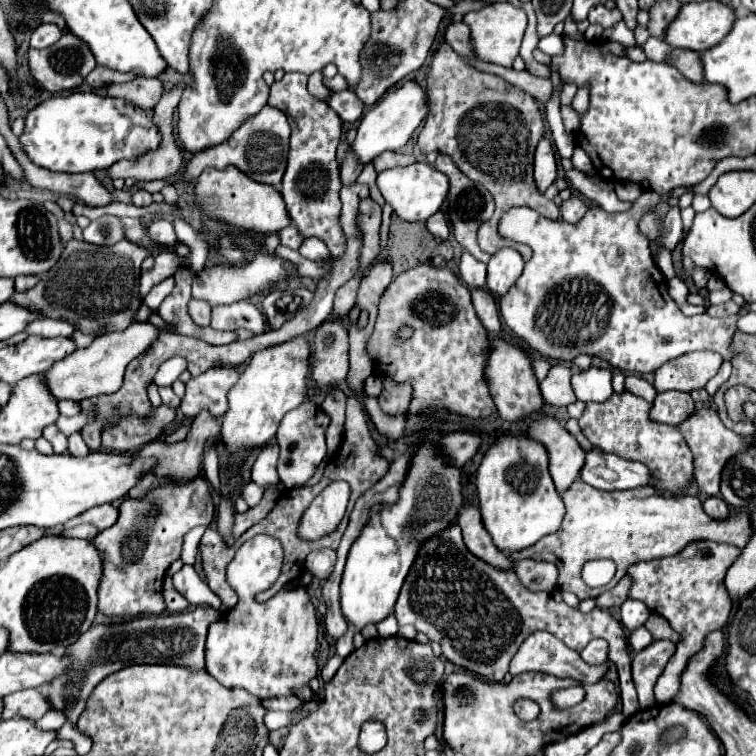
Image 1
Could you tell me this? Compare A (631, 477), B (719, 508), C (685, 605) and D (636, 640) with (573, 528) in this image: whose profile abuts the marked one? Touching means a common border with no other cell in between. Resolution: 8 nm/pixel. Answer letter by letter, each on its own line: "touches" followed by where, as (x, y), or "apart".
A: touches (610, 490)
B: touches (710, 515)
C: touches (685, 548)
D: apart

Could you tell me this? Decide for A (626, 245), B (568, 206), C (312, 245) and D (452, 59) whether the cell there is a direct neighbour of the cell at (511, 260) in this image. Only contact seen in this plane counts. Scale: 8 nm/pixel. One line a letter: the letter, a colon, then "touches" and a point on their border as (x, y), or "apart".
A: touches (515, 283)
B: apart
C: apart
D: touches (502, 248)

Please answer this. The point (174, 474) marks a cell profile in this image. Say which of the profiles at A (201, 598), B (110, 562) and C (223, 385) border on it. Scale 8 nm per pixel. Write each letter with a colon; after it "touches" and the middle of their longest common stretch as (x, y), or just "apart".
A: apart
B: touches (164, 486)
C: touches (205, 412)

